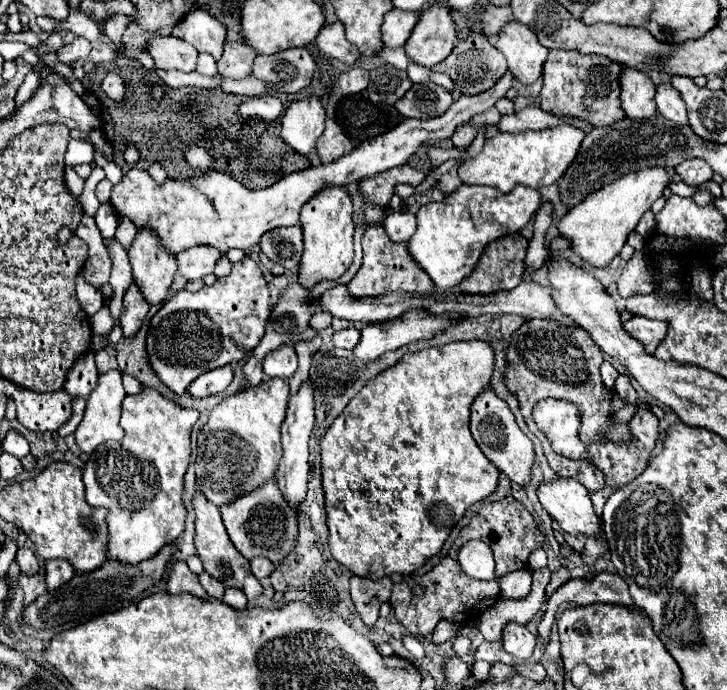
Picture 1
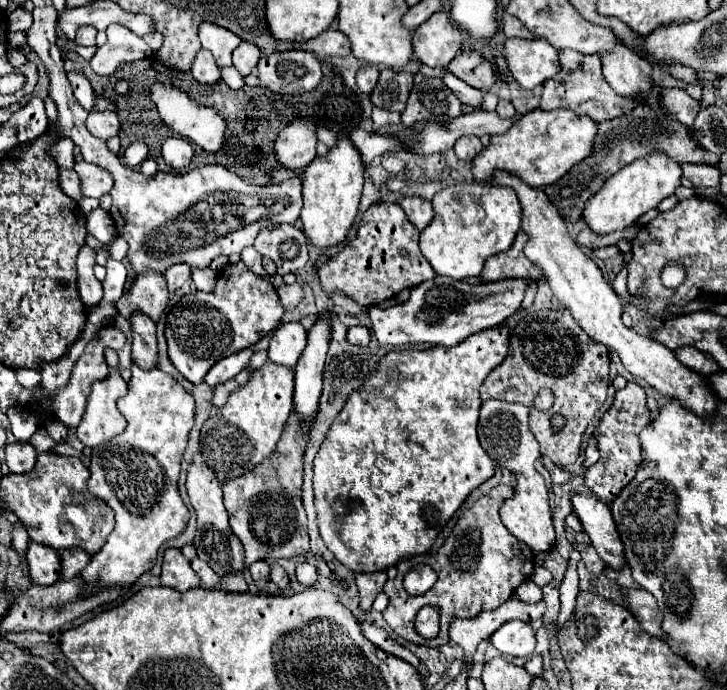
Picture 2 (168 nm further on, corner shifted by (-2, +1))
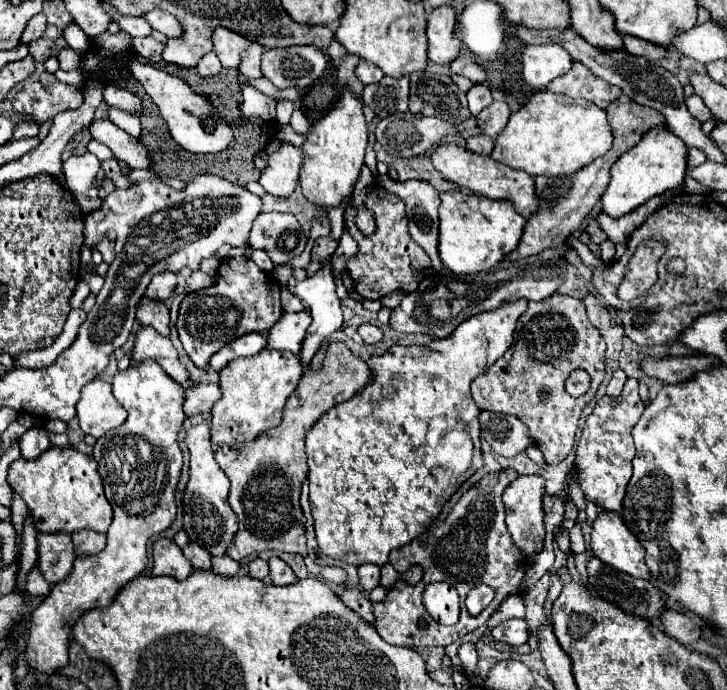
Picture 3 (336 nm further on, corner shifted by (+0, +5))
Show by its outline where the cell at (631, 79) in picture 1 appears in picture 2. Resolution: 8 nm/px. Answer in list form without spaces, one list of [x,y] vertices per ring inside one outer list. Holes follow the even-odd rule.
[[[617,45],[611,51],[603,51],[601,55],[603,75],[607,83],[619,93],[637,99],[641,91],[649,91],[653,85],[651,79],[651,63],[625,45]]]

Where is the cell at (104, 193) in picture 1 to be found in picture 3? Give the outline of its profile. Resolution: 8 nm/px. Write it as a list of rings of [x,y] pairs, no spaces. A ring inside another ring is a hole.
[[[93,153],[83,155],[71,155],[67,161],[63,161],[63,181],[67,189],[73,191],[73,195],[81,195],[87,199],[95,199],[95,175],[101,169],[101,161]]]

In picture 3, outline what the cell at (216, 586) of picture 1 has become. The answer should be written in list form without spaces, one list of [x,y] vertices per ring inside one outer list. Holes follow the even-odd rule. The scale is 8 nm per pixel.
[[[189,543],[187,547],[183,547],[183,553],[191,561],[193,569],[197,569],[197,571],[211,571],[211,555],[203,547],[199,547],[195,543]]]

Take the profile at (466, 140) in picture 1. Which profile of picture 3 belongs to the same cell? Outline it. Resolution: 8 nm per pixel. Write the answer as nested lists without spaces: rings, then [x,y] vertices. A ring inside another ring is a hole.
[[[475,135],[467,139],[467,149],[477,155],[489,155],[493,149],[493,139],[487,135]]]

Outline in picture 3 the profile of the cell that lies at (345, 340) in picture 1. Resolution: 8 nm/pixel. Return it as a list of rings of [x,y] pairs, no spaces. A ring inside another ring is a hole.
[[[363,323],[363,325],[357,329],[357,333],[361,335],[361,339],[363,339],[365,343],[379,343],[381,337],[383,337],[381,329],[377,329],[375,325],[369,325],[369,323]]]

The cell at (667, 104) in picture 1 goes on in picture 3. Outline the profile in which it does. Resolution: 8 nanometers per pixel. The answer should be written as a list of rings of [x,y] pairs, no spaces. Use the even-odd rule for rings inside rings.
[[[689,95],[689,97],[685,97],[685,105],[687,105],[689,113],[691,113],[697,121],[707,121],[707,119],[711,117],[707,105],[699,99],[699,95]]]

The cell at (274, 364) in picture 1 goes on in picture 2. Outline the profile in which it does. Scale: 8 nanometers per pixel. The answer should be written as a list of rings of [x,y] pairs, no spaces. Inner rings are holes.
[[[299,321],[281,323],[271,337],[269,359],[285,367],[295,367],[299,355],[305,349],[305,341],[307,341],[307,331]]]

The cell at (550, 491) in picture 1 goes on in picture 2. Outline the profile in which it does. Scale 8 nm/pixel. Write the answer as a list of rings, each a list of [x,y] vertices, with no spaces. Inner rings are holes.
[[[573,493],[573,507],[603,563],[613,571],[621,571],[623,567],[627,567],[623,543],[613,523],[611,509],[597,497],[587,497],[581,493]]]

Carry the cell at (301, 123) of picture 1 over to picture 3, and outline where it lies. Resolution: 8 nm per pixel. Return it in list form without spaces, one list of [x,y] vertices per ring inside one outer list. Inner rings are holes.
[[[281,141],[279,149],[267,157],[267,169],[261,173],[259,183],[273,197],[287,197],[297,185],[303,159],[303,147]]]

